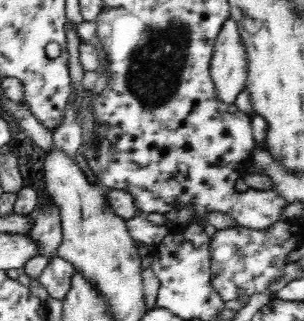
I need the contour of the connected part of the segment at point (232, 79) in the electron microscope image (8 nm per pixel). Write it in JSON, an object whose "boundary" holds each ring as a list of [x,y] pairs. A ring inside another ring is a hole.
{"boundary":[[[229,17],[215,38],[210,72],[218,98],[233,104],[249,75],[248,55],[242,44],[237,22]]]}

